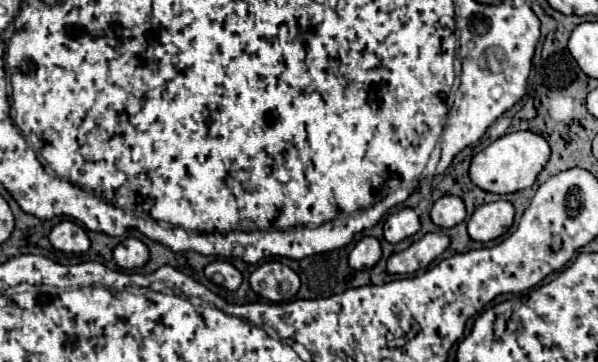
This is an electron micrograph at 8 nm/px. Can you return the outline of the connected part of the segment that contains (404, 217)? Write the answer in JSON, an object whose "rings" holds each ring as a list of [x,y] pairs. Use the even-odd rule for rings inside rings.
{"rings":[[[405,207],[405,209],[391,213],[387,217],[383,229],[385,229],[385,239],[389,243],[399,243],[399,241],[415,235],[421,229],[421,221],[413,209]]]}

